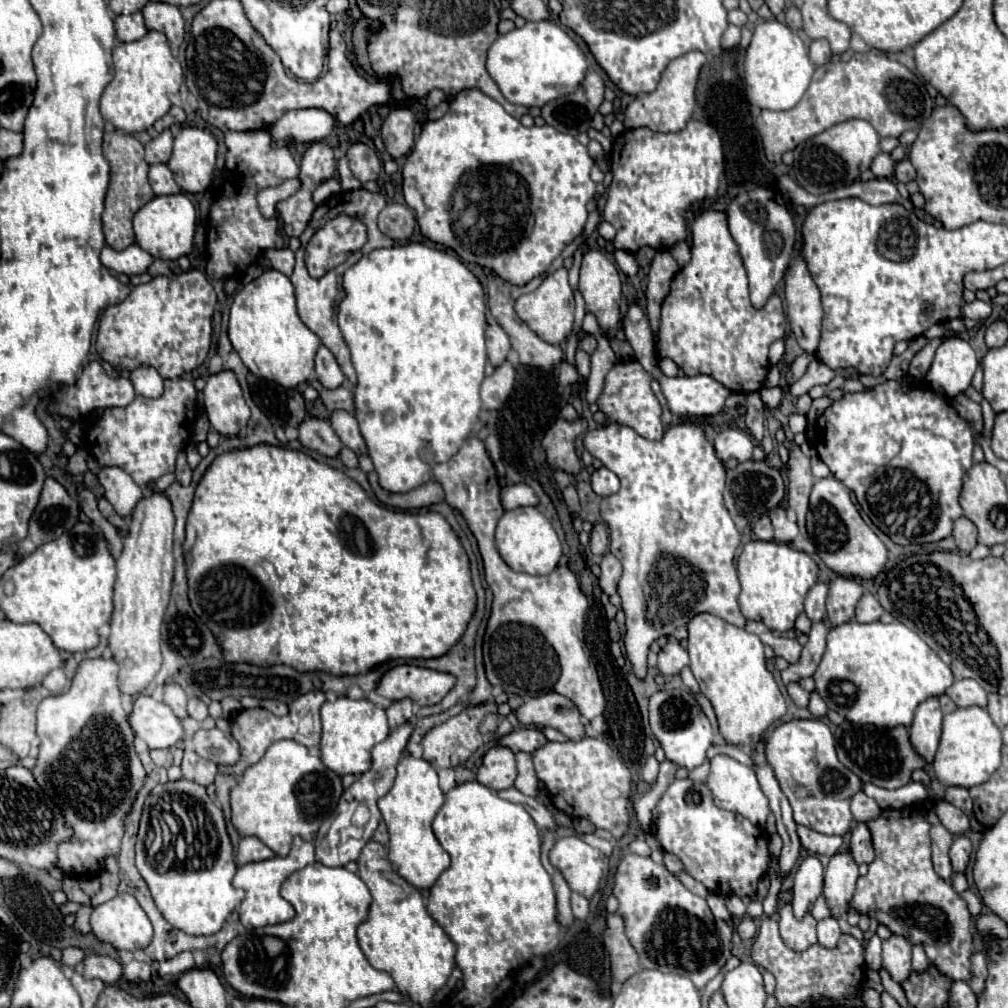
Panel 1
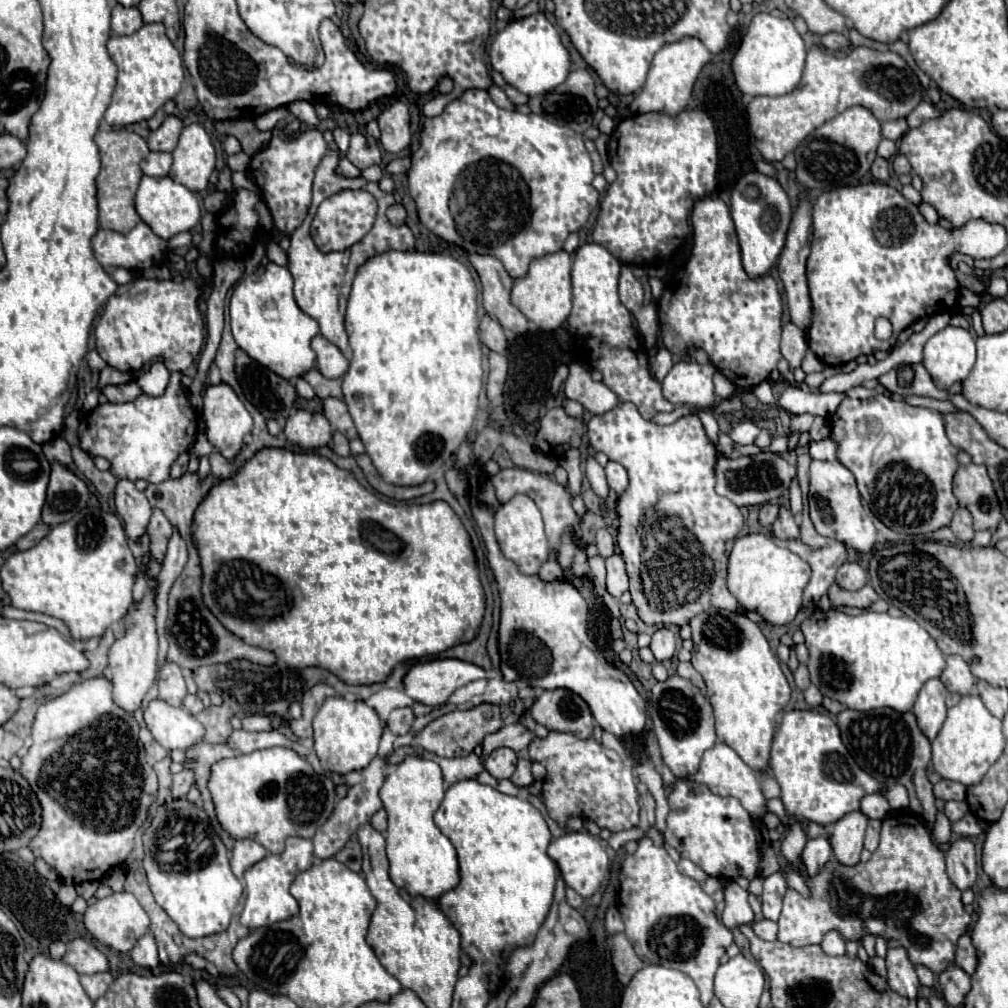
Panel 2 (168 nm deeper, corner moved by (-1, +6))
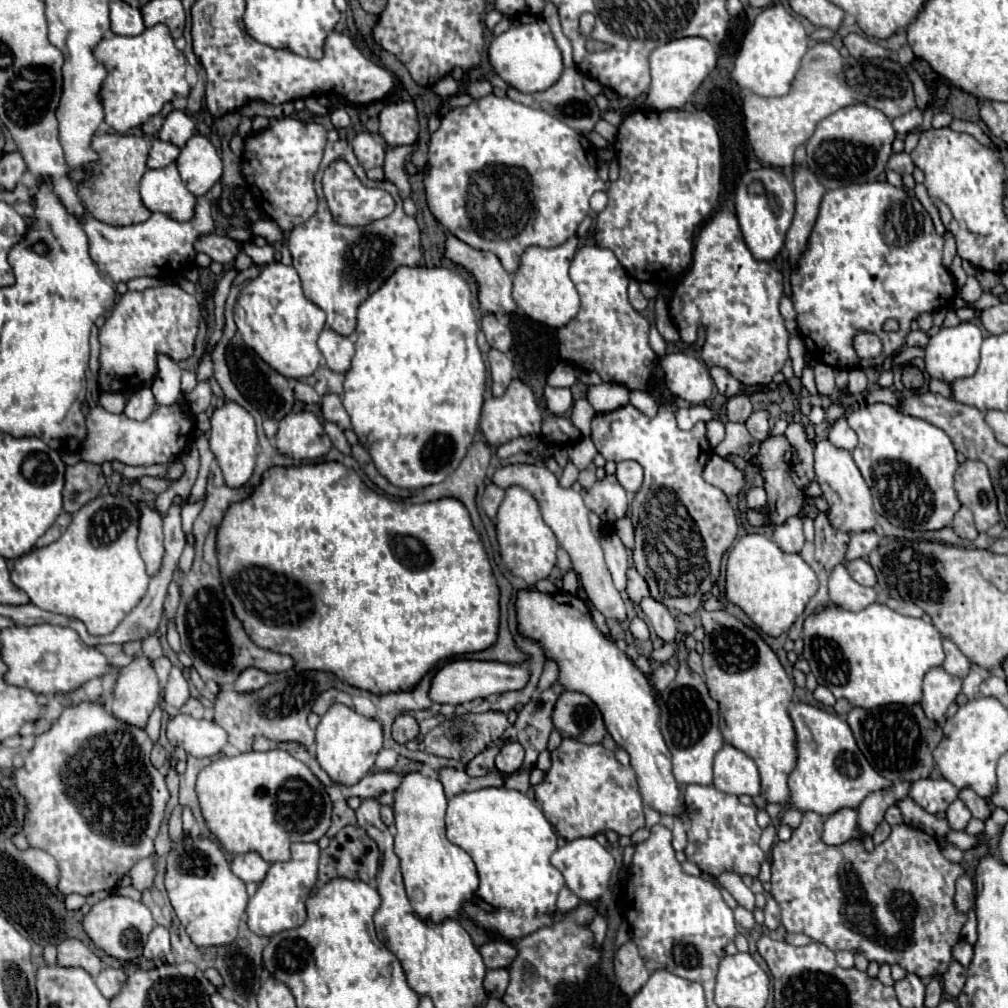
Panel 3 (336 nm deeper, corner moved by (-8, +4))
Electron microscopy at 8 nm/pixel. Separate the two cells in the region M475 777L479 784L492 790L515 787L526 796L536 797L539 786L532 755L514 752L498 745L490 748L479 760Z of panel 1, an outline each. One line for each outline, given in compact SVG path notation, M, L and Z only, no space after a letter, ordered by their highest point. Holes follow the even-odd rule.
M496 745L479 762L474 772L479 784L497 791L514 787L517 767L512 750Z
M525 752L515 754L517 777L514 787L526 796L536 797L539 786L532 755Z

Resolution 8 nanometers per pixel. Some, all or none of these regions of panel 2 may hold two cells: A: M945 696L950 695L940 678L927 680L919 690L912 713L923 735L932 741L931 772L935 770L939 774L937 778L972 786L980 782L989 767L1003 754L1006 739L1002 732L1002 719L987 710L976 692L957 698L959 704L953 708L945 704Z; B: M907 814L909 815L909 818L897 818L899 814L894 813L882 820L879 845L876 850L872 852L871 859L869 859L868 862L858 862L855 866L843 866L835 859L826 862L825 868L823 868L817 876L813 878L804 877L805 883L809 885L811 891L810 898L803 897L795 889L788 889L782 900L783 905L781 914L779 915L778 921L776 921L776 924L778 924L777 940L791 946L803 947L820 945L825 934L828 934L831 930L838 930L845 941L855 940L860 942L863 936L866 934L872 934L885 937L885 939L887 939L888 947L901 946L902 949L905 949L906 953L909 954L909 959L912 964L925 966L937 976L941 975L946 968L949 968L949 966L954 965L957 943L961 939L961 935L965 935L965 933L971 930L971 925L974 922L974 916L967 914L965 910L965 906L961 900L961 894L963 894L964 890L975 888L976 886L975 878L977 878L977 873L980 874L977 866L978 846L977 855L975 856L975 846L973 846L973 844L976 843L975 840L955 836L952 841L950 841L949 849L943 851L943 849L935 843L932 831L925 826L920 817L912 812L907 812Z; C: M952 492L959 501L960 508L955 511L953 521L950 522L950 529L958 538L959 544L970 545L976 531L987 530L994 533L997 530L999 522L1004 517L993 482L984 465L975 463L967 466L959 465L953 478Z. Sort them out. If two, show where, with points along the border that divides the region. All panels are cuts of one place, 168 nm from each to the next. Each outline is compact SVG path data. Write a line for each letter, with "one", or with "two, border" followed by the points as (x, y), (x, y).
A: two, border (948, 706), (942, 726), (931, 740)
B: two, border (944, 851), (946, 874), (950, 881), (962, 891)
C: two, border (960, 505), (972, 517), (972, 526), (976, 530)

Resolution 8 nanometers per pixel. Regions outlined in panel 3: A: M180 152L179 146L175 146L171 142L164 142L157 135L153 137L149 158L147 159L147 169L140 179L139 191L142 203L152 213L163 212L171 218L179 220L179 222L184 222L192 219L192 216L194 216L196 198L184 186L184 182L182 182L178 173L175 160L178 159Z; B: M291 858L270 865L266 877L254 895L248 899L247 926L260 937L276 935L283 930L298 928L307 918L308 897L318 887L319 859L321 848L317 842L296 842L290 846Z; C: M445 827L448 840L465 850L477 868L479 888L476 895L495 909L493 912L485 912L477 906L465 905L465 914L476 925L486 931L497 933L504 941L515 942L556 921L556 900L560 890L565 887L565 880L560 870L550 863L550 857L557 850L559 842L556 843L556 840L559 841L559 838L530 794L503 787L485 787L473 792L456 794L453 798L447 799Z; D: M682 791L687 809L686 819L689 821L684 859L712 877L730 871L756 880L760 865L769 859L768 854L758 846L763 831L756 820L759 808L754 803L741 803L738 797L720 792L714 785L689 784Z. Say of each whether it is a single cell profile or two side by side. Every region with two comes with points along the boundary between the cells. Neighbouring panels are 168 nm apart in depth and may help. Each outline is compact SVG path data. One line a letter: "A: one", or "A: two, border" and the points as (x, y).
A: two, border (174, 161), (164, 167), (147, 169)
B: one
C: one
D: one

